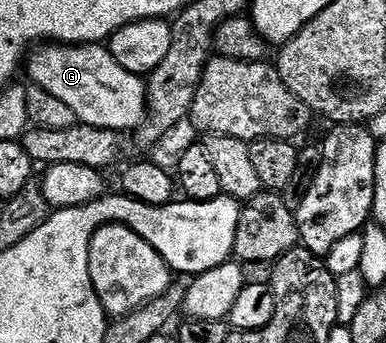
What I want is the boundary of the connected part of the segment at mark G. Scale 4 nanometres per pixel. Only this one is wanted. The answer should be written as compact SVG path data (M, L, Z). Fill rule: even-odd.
M42 43L29 54L24 69L30 72L33 84L72 107L81 124L134 131L146 120L146 81L139 74L124 71L105 44Z

